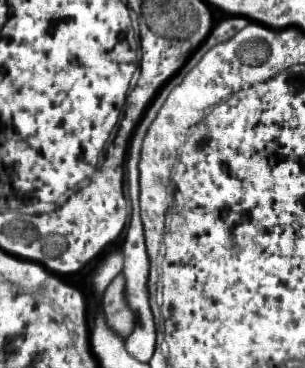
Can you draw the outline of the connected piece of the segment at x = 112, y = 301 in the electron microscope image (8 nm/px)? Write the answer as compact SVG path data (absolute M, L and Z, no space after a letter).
M118 275L114 281L106 287L102 295L102 311L106 317L106 323L114 333L120 337L128 337L134 329L134 313L130 311L126 297L124 297L124 277Z

